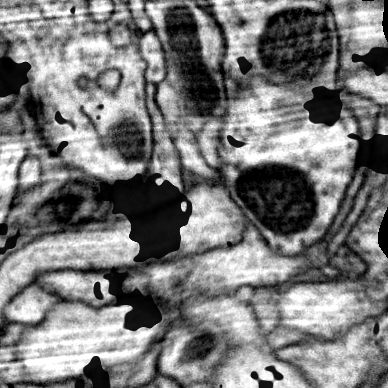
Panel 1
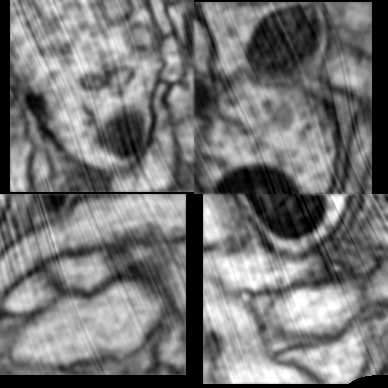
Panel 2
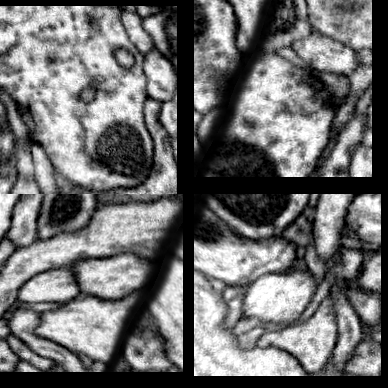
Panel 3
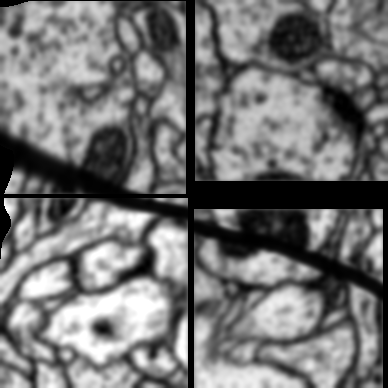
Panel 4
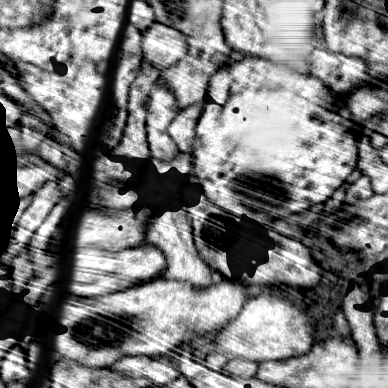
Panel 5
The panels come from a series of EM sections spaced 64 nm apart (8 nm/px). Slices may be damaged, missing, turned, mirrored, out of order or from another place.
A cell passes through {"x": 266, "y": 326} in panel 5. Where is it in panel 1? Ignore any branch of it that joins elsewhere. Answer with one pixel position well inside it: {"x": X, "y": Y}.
{"x": 321, "y": 310}

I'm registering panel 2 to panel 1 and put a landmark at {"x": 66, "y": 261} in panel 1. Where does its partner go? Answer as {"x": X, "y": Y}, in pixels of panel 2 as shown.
{"x": 63, "y": 247}

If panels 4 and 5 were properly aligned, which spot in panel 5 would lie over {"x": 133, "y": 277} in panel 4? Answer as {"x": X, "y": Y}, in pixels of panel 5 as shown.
{"x": 137, "y": 284}

